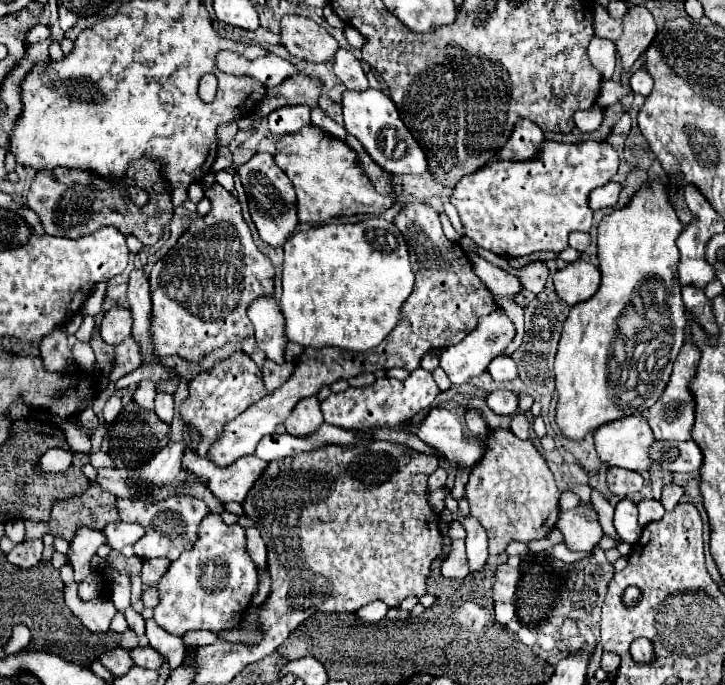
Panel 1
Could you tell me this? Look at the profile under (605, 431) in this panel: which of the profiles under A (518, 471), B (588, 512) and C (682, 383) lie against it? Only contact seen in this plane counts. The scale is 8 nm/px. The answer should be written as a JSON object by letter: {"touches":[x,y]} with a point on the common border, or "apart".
{"A":"apart","B":"apart","C":{"touches":[649,426]}}

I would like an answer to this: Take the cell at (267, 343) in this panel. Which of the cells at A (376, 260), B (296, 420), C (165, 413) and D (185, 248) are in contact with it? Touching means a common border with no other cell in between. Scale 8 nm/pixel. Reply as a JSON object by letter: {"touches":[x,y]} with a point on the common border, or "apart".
{"A":{"touches":[283,326]},"B":"apart","C":"apart","D":{"touches":[247,309]}}

